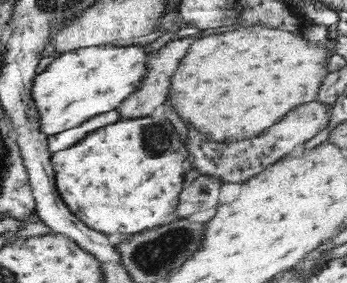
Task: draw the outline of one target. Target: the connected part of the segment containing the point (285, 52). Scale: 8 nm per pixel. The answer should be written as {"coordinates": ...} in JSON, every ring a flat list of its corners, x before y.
{"coordinates":[[265,25,226,28,193,40,187,58,183,58,183,66,179,66,173,78,171,96,179,104,179,114,193,122,207,138,228,143,255,138,280,122,287,112,291,113,297,106,318,101,321,86,331,73,331,55,321,42,309,40,302,32]]}

